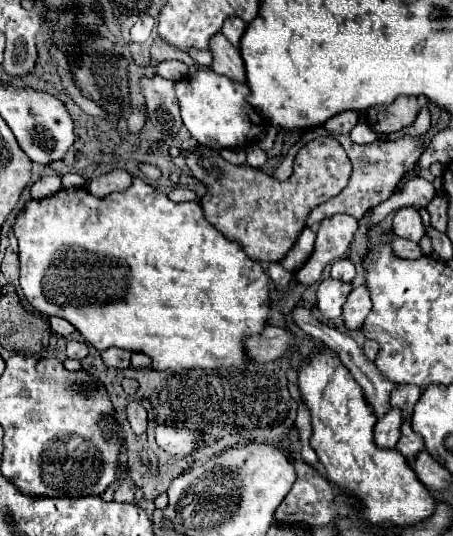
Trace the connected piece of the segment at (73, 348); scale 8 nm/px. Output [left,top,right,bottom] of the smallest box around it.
[67,340,87,360]

